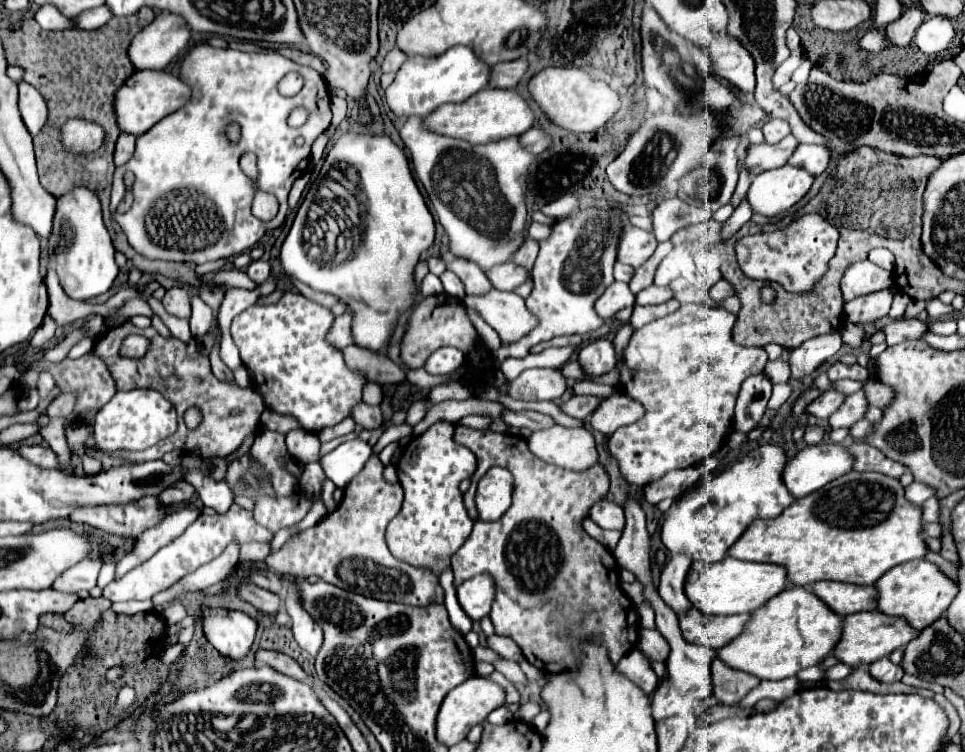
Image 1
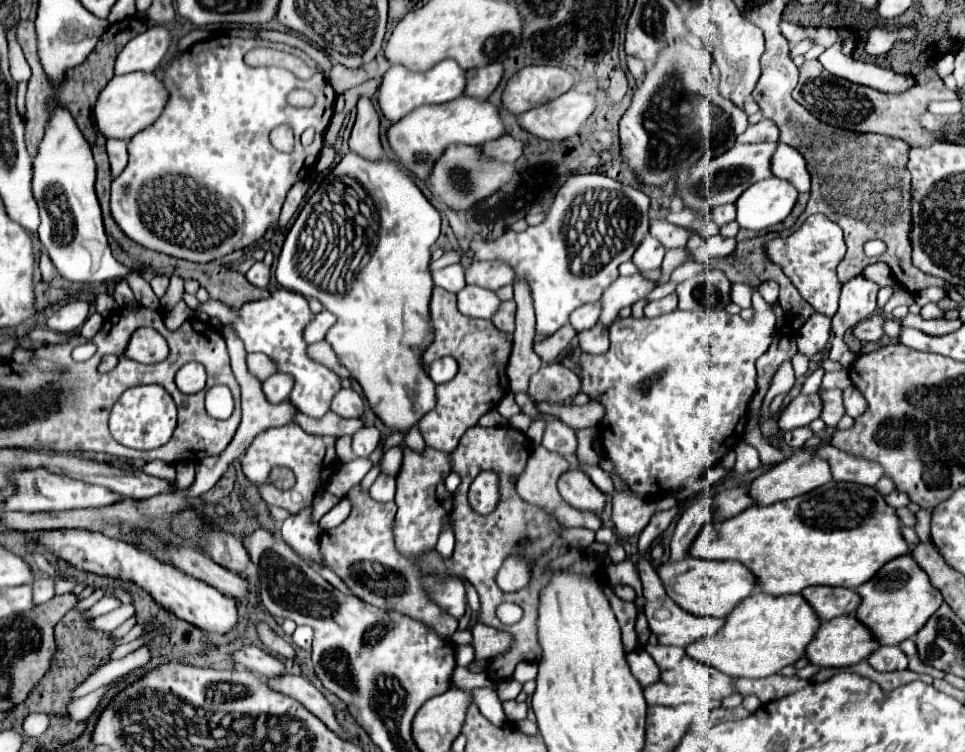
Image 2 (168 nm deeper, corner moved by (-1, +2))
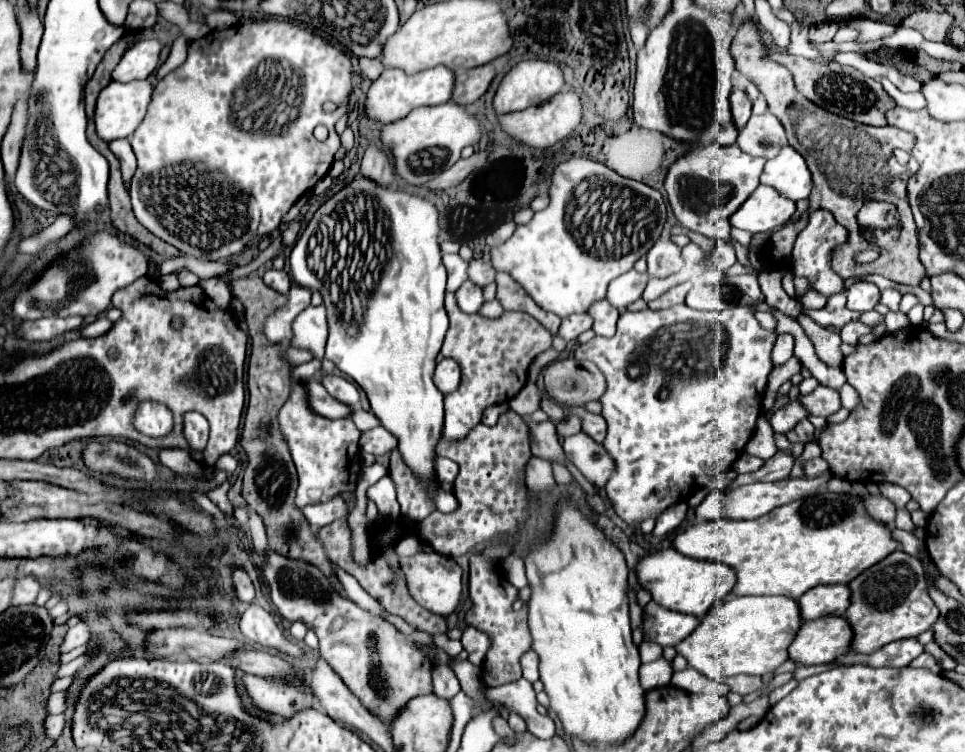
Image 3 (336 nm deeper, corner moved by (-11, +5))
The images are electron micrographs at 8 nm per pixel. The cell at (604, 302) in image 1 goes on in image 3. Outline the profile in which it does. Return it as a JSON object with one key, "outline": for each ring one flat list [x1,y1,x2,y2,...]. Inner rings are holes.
{"outline":[[576,313,576,315,570,315,566,319,562,319,562,325,560,325,560,337,564,337,566,341,572,341,576,339,580,333,588,331,592,327,592,317,588,313]]}

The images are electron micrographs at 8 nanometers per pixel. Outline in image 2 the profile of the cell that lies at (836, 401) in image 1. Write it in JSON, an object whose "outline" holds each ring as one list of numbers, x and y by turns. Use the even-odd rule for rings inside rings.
{"outline":[[800,394,780,412,778,426,782,428,782,432,788,432,798,426,808,426,818,416,820,416,820,396]]}

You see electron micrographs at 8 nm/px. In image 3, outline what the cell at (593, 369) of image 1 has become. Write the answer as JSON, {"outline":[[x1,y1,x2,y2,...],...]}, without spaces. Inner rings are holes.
{"outline":[[606,299,596,301,596,303,588,309,588,313,590,313,590,315,592,315,592,319,594,319,592,329,594,329,594,333,596,333,596,335,612,337,612,335,616,333,618,311,616,311,616,309,606,301]]}

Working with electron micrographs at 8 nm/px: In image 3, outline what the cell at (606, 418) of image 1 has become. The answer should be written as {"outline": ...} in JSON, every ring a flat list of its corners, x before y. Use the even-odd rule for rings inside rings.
{"outline":[[570,415,568,419,562,419,558,425,558,435,560,437,568,437,568,435,574,435,578,431,582,431,582,419,578,415]]}

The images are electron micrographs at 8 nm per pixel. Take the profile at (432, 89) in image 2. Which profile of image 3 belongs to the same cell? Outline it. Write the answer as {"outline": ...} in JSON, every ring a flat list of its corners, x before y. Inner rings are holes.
{"outline":[[444,65,420,71,416,75,406,75,402,69,386,69,376,81,372,81,366,93,366,115,382,123,394,123,406,117,414,107,440,105,452,99,454,73]]}

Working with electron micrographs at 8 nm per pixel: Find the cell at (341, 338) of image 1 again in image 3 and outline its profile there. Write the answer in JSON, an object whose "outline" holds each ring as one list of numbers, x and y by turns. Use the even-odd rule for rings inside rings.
{"outline":[[308,307,304,309,292,323,294,327,294,347,310,349,316,359,322,359,322,370,326,374,332,374,336,370,332,362,324,359,324,345,328,337,328,317,326,317,326,307]]}

